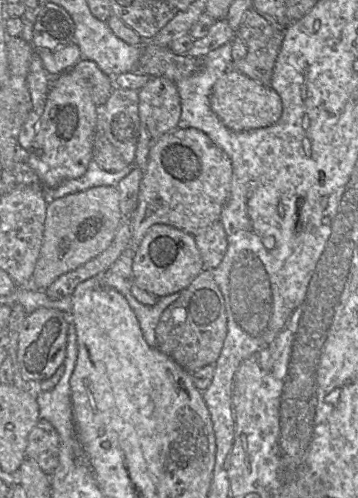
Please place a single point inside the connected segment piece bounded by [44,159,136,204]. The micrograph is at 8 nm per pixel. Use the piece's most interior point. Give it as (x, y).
(95, 176)

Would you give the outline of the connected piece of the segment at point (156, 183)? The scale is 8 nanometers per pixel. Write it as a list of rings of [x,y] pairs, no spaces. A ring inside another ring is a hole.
[[[176,128],[162,136],[151,149],[146,173],[143,175],[136,209],[131,215],[131,245],[140,245],[149,229],[156,224],[175,227],[193,236],[203,228],[220,221],[222,210],[229,199],[233,178],[232,162],[227,154],[204,132]]]

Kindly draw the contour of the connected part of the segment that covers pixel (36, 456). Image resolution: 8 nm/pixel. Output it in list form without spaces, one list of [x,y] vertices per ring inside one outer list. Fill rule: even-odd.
[[[39,419],[28,436],[26,458],[34,461],[49,477],[52,476],[59,464],[60,439],[54,426],[45,419]]]

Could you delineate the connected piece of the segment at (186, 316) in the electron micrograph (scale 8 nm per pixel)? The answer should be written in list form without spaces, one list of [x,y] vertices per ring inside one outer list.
[[[212,270],[202,271],[180,292],[179,297],[162,313],[155,330],[157,349],[187,372],[214,365],[227,332],[227,315],[222,294]]]

